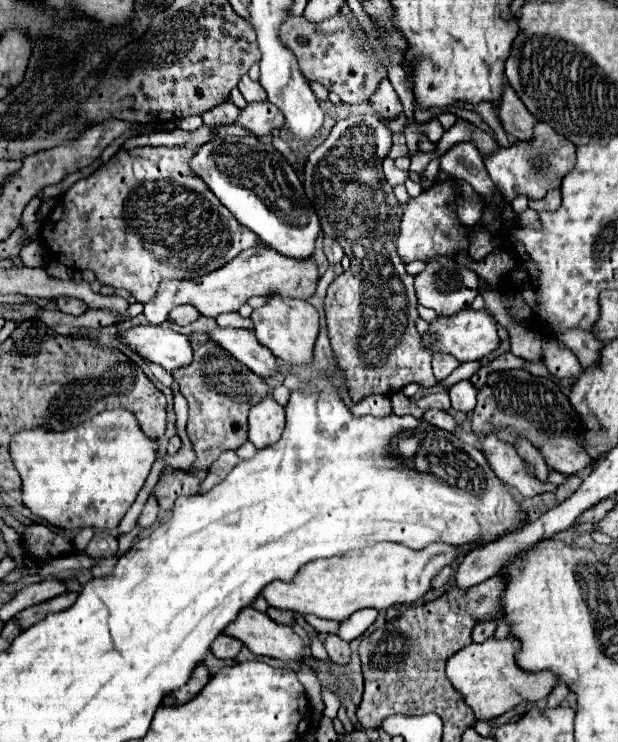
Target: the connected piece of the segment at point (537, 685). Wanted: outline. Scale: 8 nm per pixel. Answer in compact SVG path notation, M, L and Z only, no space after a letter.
M515 636L505 638L487 638L481 644L469 644L457 654L453 654L447 662L447 678L451 684L465 696L465 702L473 708L479 720L489 720L505 714L507 710L515 708L521 702L537 702L547 698L557 684L559 676L551 670L529 672L519 668L515 660L515 652L519 650L521 642Z

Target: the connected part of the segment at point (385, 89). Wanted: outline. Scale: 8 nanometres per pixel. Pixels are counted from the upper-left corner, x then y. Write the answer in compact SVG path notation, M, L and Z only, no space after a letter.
M389 80L379 84L377 92L371 98L371 104L373 104L373 108L375 108L375 112L379 116L385 116L385 118L389 116L389 120L397 118L399 114L403 114L403 106L399 102L399 96L395 94L393 86L389 84Z

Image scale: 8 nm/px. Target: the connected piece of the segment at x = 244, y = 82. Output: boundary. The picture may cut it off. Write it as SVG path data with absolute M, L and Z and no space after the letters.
M247 74L239 80L239 90L241 90L241 94L243 94L243 98L245 98L247 102L261 102L261 100L267 100L265 90L261 88L261 84L259 84L259 82L253 82Z

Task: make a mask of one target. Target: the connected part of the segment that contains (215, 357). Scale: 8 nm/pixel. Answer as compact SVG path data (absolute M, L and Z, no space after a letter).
M193 332L189 340L193 344L193 364L171 374L179 382L181 394L189 404L187 436L197 456L191 470L209 470L223 450L235 450L247 440L247 412L269 394L269 386L261 376L241 366L217 344L209 342L205 334Z

